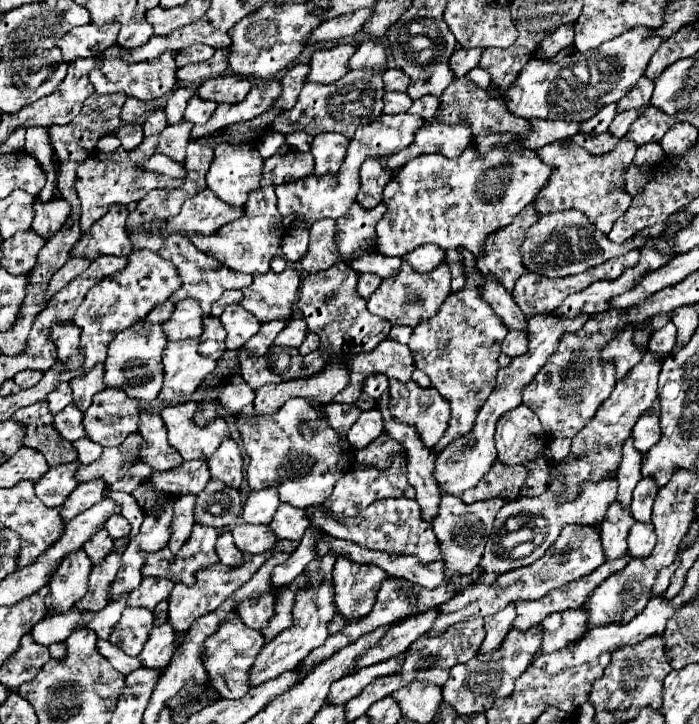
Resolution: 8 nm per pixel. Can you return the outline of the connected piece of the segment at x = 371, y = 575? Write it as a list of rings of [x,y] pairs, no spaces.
[[[337,557],[333,569],[337,613],[345,615],[347,619],[365,617],[377,599],[383,579],[387,579],[383,569],[365,567],[349,561],[347,557]]]

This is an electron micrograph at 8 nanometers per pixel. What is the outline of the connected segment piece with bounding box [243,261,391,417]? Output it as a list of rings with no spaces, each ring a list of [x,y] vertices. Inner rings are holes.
[[[337,261],[331,265],[331,269],[325,269],[315,275],[307,275],[301,293],[299,293],[299,309],[309,325],[319,337],[321,337],[321,347],[319,351],[325,353],[325,369],[317,373],[317,377],[303,377],[297,381],[283,381],[283,383],[269,383],[257,389],[255,401],[243,409],[245,417],[251,415],[271,415],[275,413],[287,399],[291,397],[313,397],[315,401],[327,405],[333,401],[333,397],[349,383],[349,369],[345,365],[347,357],[361,355],[373,351],[391,331],[389,321],[371,315],[367,311],[365,299],[361,299],[355,291],[357,285],[357,273],[349,269],[343,261]]]

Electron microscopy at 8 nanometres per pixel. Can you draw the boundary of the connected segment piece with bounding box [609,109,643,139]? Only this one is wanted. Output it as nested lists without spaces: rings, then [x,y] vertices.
[[[629,109],[629,111],[625,111],[625,113],[619,113],[619,115],[613,119],[611,127],[609,127],[611,135],[615,135],[617,139],[623,137],[623,135],[629,131],[631,123],[637,119],[637,115],[639,115],[641,111],[643,111],[643,109]]]

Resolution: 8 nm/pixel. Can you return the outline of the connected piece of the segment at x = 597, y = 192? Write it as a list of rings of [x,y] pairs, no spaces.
[[[627,137],[619,139],[617,147],[605,155],[589,155],[587,149],[565,141],[555,141],[537,149],[541,161],[553,165],[553,175],[535,197],[535,209],[543,215],[561,209],[579,209],[599,231],[609,233],[613,223],[627,211],[631,203],[629,193],[625,193],[625,169],[629,169],[635,151],[637,145],[633,145],[633,141]]]

